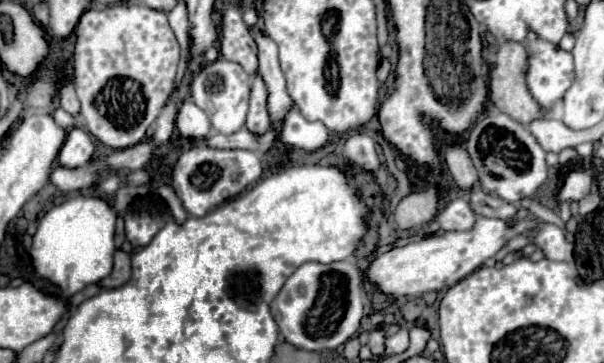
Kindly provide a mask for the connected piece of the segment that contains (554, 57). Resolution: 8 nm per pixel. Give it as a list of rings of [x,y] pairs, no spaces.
[[[529,33],[527,47],[529,91],[541,107],[553,109],[573,83],[573,57],[567,51],[559,51],[553,43],[539,39],[535,33]]]

